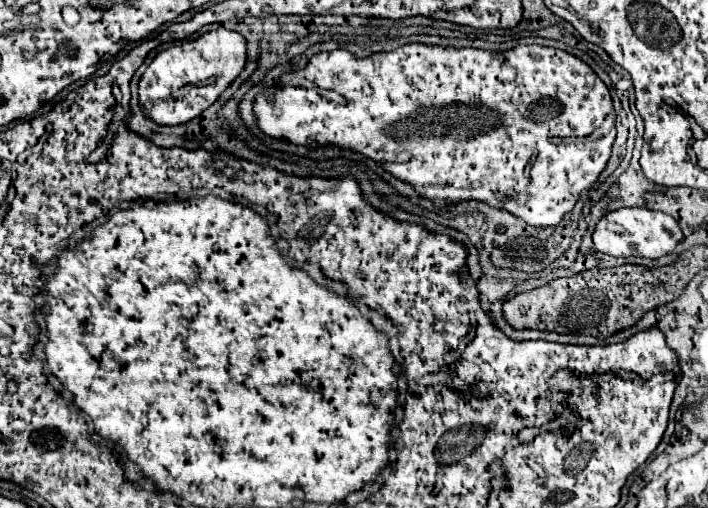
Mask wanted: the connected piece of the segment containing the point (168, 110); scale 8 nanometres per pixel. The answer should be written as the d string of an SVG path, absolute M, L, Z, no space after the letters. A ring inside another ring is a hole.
M222 26L182 46L170 46L152 60L140 78L140 110L152 122L162 126L190 122L194 116L200 116L200 112L206 110L212 102L216 102L226 86L244 70L244 64L246 40L238 32L226 30Z

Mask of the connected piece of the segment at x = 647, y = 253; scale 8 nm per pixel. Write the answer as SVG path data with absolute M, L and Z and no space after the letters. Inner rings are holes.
M620 208L616 212L606 214L594 230L594 246L598 252L606 252L610 256L642 256L642 258L662 258L678 246L678 242L684 238L680 224L672 220L672 216L666 216L664 212L650 212L646 208Z

